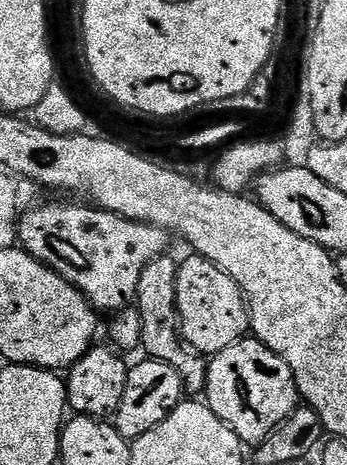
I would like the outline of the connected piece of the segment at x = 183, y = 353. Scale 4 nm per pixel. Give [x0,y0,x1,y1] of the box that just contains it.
[136,263,208,394]

